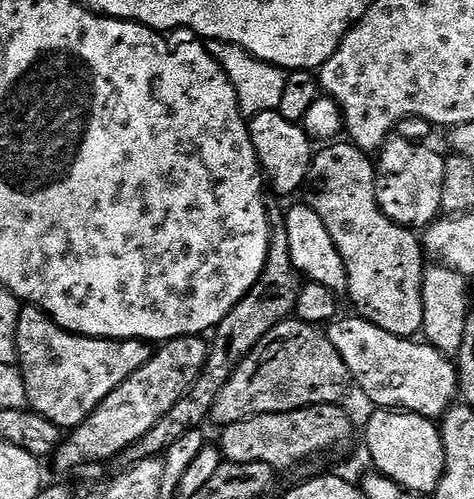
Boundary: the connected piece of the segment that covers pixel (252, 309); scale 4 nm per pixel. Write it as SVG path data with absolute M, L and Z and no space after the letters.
M279 200L276 201L267 202L270 239L266 267L258 283L254 283L251 291L237 303L230 311L230 315L226 315L226 319L220 321L211 334L208 361L198 375L194 387L186 396L178 399L178 403L174 403L174 407L170 407L170 411L158 423L154 423L154 427L150 427L150 431L146 431L142 439L138 439L138 443L134 443L125 451L122 455L125 466L131 467L147 457L160 457L167 453L170 447L174 447L174 443L178 443L182 435L190 435L190 431L201 428L205 424L203 421L207 422L211 418L218 395L222 395L222 389L226 387L226 383L230 383L242 359L246 359L246 355L250 355L250 351L254 351L254 347L258 347L258 343L262 343L262 339L266 339L266 335L270 335L270 331L274 331L278 323L289 320L295 314L301 286L296 283L298 274L290 259L290 235L286 235L286 209L285 206L279 205Z

